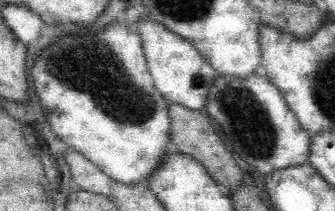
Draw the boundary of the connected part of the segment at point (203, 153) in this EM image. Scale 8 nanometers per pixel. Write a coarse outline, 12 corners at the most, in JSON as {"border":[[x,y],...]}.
{"border":[[169,104],[171,149],[194,157],[225,190],[245,172],[202,110]]}

